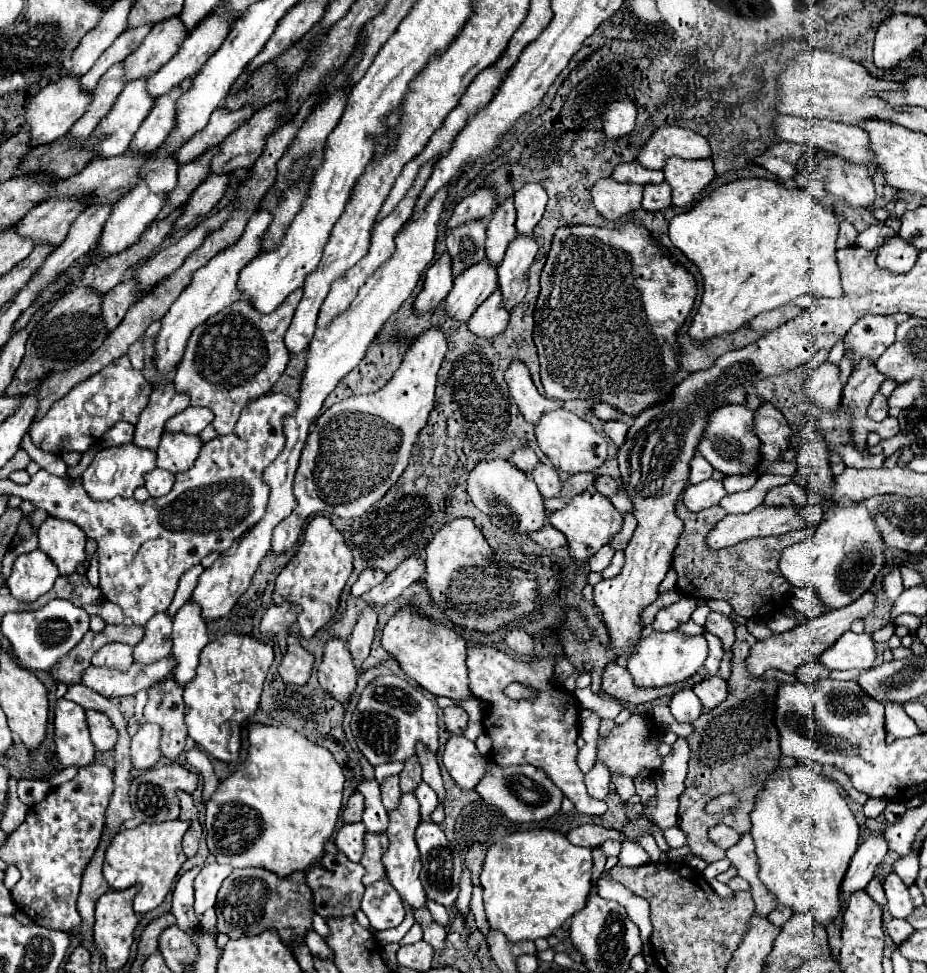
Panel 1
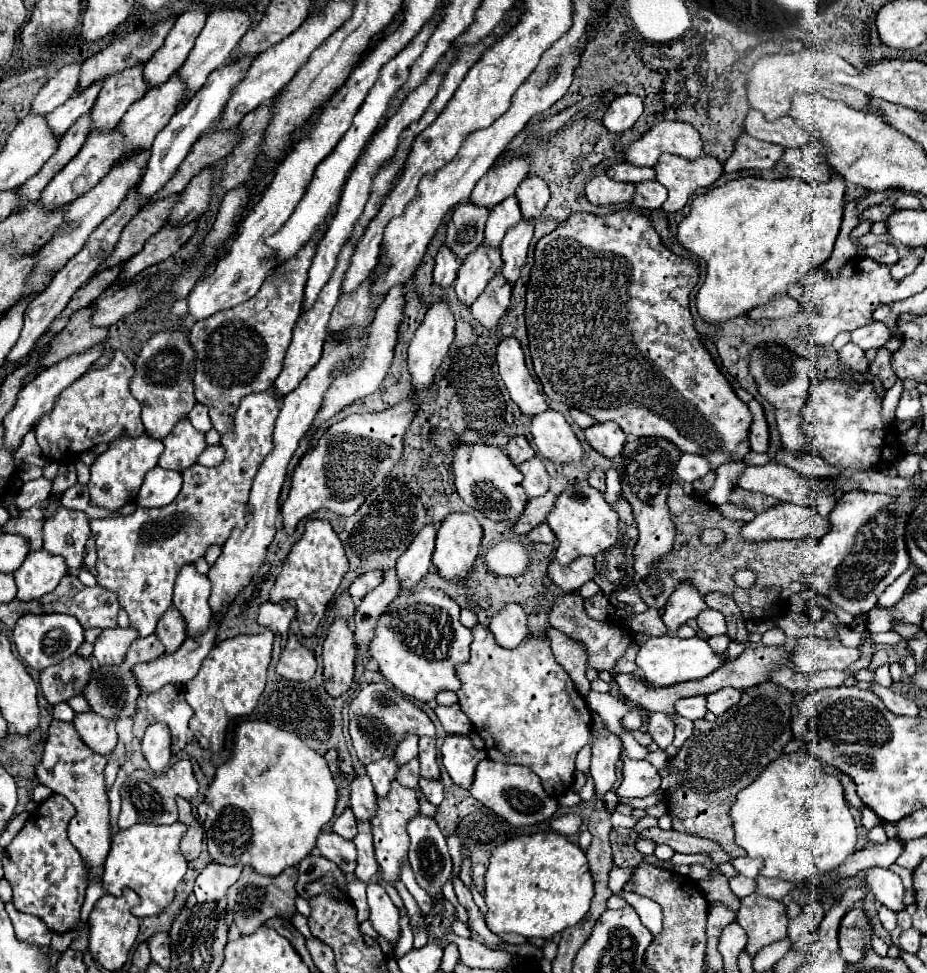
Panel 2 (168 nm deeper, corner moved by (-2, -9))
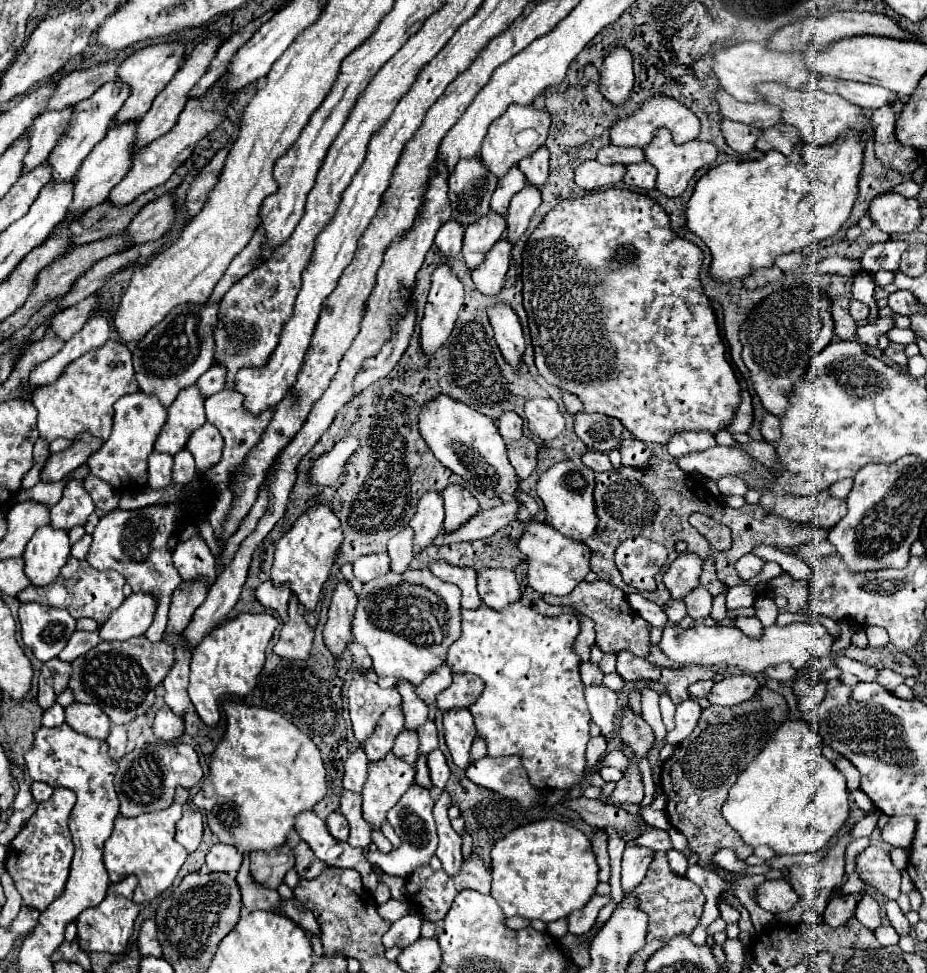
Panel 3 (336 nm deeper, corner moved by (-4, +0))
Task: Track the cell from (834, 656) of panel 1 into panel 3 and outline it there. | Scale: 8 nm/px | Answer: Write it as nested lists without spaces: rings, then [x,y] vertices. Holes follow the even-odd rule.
[[[795,622],[787,626],[769,626],[763,630],[761,638],[749,638],[739,628],[727,628],[727,626],[707,626],[699,624],[693,628],[681,628],[681,626],[667,626],[663,630],[663,638],[659,642],[659,648],[679,664],[699,664],[699,666],[735,666],[743,672],[761,674],[769,666],[777,664],[791,664],[795,670],[809,664],[813,654],[819,654],[821,658],[831,656],[831,634],[821,624],[811,622]]]

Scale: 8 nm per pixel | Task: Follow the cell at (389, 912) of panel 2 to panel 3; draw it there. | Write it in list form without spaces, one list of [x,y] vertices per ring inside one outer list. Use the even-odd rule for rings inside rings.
[[[407,914],[401,920],[391,924],[389,932],[383,936],[383,944],[385,948],[391,948],[391,946],[407,948],[419,938],[419,934],[421,934],[421,918],[417,914]]]

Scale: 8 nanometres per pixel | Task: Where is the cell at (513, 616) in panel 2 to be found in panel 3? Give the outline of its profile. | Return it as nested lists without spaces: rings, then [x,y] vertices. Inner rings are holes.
[[[483,568],[477,572],[477,590],[489,608],[501,608],[521,598],[521,588],[513,570]]]

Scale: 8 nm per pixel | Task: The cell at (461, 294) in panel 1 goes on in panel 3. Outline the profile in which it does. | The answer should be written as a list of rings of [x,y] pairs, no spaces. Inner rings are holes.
[[[493,210],[467,226],[463,236],[463,258],[471,270],[481,264],[481,258],[493,248],[493,242],[503,238],[505,228],[505,218]]]

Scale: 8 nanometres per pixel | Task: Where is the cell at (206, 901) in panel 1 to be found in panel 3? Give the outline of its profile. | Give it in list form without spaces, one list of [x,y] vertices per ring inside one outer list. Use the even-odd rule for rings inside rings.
[[[213,844],[213,848],[207,854],[205,868],[207,868],[207,872],[229,872],[229,874],[237,874],[237,870],[241,866],[241,860],[243,860],[243,854],[235,846]]]

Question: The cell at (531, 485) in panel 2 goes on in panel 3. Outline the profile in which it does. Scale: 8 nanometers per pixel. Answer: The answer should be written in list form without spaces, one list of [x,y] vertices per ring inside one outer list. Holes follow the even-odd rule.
[[[521,436],[519,440],[507,444],[507,456],[517,472],[517,478],[527,478],[535,470],[537,450],[537,444],[527,436]]]

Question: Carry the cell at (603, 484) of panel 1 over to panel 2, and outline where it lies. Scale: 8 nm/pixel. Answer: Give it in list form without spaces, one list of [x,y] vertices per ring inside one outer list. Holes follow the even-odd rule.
[[[599,469],[591,471],[591,473],[589,473],[589,485],[591,485],[593,489],[597,489],[599,493],[605,493],[605,473],[599,471]]]

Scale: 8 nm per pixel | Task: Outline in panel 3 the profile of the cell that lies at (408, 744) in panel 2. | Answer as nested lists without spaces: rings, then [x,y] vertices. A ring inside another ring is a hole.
[[[397,680],[397,690],[403,696],[403,710],[405,710],[405,728],[415,730],[417,726],[421,726],[421,722],[425,722],[427,718],[427,704],[421,702],[415,694],[415,686],[411,682],[405,680]]]

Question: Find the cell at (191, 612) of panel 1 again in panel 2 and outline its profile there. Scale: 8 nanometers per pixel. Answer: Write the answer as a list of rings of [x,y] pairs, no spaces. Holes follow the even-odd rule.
[[[195,565],[183,567],[175,583],[173,605],[183,615],[185,633],[191,639],[195,639],[197,635],[209,629],[209,623],[211,623],[211,609],[207,603],[209,591],[211,591],[209,579],[199,575],[195,571]]]

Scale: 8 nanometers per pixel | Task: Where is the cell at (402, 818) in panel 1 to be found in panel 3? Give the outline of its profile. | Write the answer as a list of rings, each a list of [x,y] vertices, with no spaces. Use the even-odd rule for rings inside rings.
[[[393,752],[387,758],[369,762],[367,780],[363,784],[363,816],[373,828],[385,822],[385,814],[399,802],[401,794],[413,784],[415,768],[401,762]]]

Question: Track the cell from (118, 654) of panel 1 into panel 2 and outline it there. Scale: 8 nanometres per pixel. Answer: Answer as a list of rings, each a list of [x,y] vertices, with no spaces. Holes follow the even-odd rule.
[[[133,627],[123,629],[105,629],[99,639],[95,641],[95,651],[93,657],[97,659],[99,665],[119,665],[123,663],[129,645],[137,639],[137,631]]]

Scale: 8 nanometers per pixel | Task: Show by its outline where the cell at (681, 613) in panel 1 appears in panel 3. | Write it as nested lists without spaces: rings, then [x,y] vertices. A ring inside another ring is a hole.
[[[679,554],[679,558],[667,568],[663,582],[671,592],[673,600],[683,600],[689,590],[699,584],[703,560],[697,554]]]

